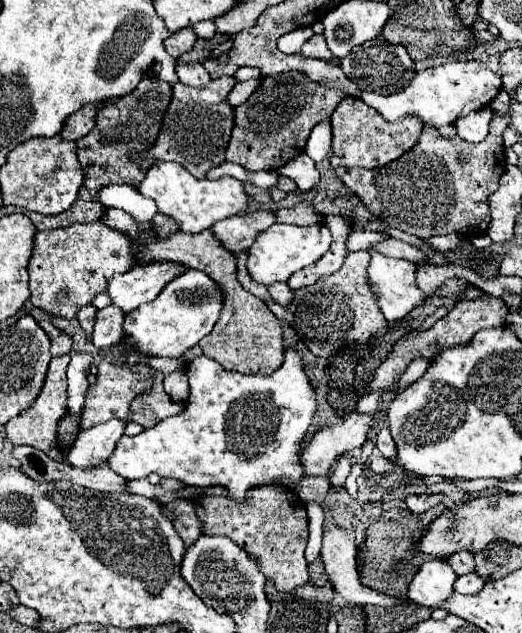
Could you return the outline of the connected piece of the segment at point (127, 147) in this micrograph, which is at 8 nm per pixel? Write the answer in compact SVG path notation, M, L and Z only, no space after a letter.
M146 77L140 81L140 85L124 95L116 105L108 105L104 109L98 111L96 115L96 125L94 129L86 135L80 137L76 141L78 147L78 159L82 163L82 171L84 171L84 185L78 193L78 201L62 211L60 215L48 215L48 217L34 217L34 213L24 211L30 221L36 225L38 231L48 231L48 229L56 229L56 227L68 227L74 223L94 223L100 221L106 213L106 207L98 201L98 191L106 185L132 185L136 187L144 177L148 169L142 169L138 163L146 149L152 149L160 127L162 127L162 113L166 111L168 103L172 97L172 87L158 81L156 85L146 85Z

